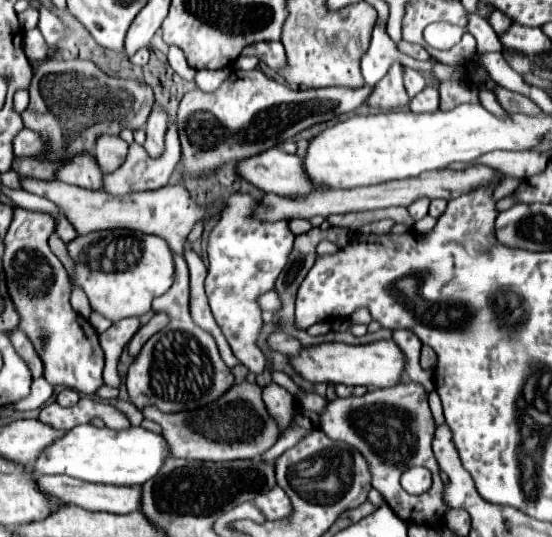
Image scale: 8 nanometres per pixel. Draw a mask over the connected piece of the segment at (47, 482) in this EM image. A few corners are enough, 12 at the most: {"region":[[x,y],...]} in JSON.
{"region":[[39,475],[39,487],[87,511],[141,509],[141,487]]}

